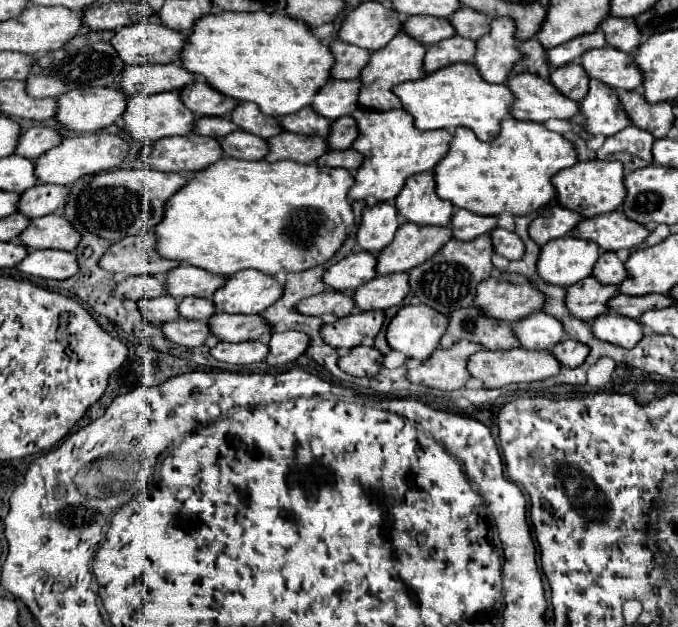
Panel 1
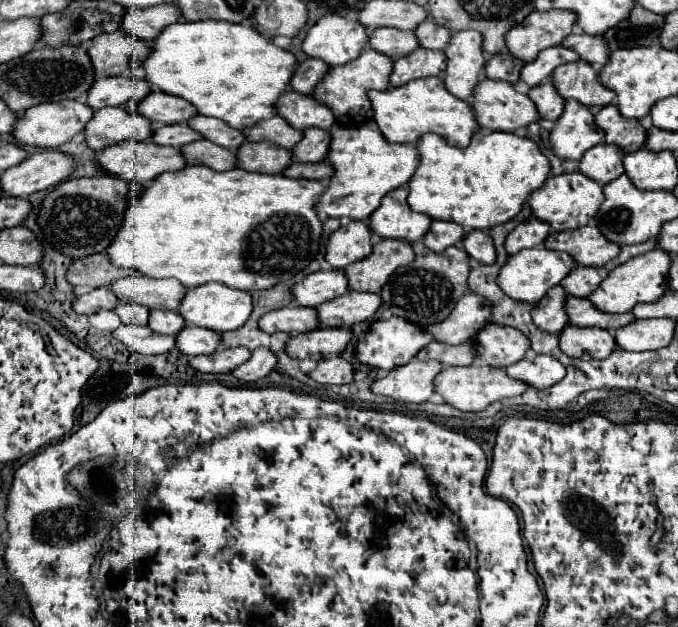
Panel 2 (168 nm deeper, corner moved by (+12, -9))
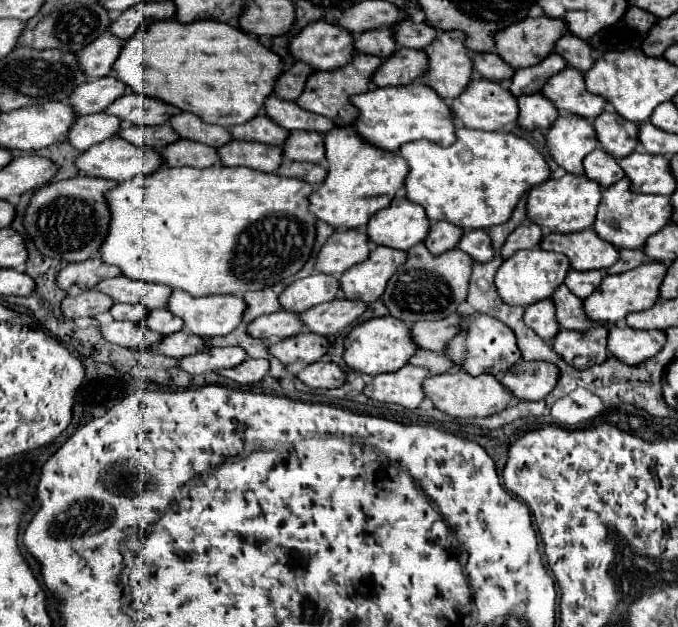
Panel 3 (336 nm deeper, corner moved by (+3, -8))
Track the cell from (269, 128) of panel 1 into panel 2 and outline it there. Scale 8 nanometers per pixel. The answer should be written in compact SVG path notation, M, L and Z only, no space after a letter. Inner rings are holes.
M196 115L192 119L186 121L186 125L190 129L194 129L196 133L200 133L204 139L224 147L224 149L232 149L236 151L240 143L244 143L244 135L238 129L232 129L228 125L224 125L224 121L216 121L212 117L204 117L204 115Z

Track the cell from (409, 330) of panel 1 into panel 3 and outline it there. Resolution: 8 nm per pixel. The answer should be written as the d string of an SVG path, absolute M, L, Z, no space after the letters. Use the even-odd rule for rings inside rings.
M383 316L383 318L371 318L351 330L349 346L343 358L355 372L377 376L383 372L395 372L403 368L413 356L413 352L417 352L417 344L409 340L409 326L401 320L393 320L393 316ZM365 370L375 370L375 372L365 372Z

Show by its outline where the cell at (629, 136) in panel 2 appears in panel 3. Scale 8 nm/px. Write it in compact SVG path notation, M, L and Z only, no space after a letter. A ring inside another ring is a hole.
M603 112L593 122L597 140L603 150L615 158L625 158L637 148L637 124L629 124L629 120L621 120L617 112Z

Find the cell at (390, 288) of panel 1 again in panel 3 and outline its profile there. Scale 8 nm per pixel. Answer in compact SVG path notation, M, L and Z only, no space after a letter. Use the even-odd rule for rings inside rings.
M335 298L331 302L317 304L301 314L301 320L305 322L305 330L331 336L353 324L363 312L367 310L365 302L347 300L347 298Z

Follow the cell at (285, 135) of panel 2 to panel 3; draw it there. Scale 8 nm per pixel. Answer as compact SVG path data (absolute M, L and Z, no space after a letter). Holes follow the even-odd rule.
M259 114L241 126L233 126L231 134L235 140L259 140L273 146L283 146L285 138L289 138L289 130L285 130L265 114Z

